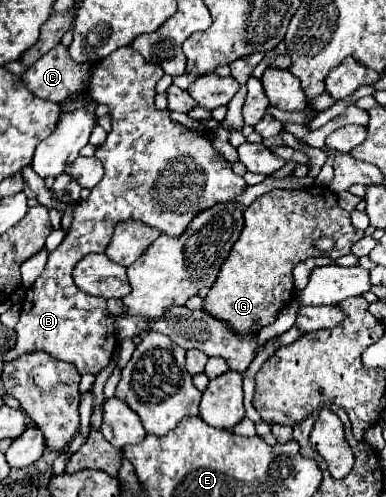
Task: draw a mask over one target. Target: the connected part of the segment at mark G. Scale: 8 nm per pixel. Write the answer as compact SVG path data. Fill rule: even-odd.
M317 185L311 189L269 191L257 197L243 215L245 227L241 237L235 241L201 307L211 317L229 323L231 329L241 335L275 323L281 309L295 299L291 271L299 261L309 257L329 257L335 261L349 255L351 245L363 237L363 231L351 225L349 211L339 207L337 195ZM325 235L337 241L329 253L321 253L313 247L313 241Z

